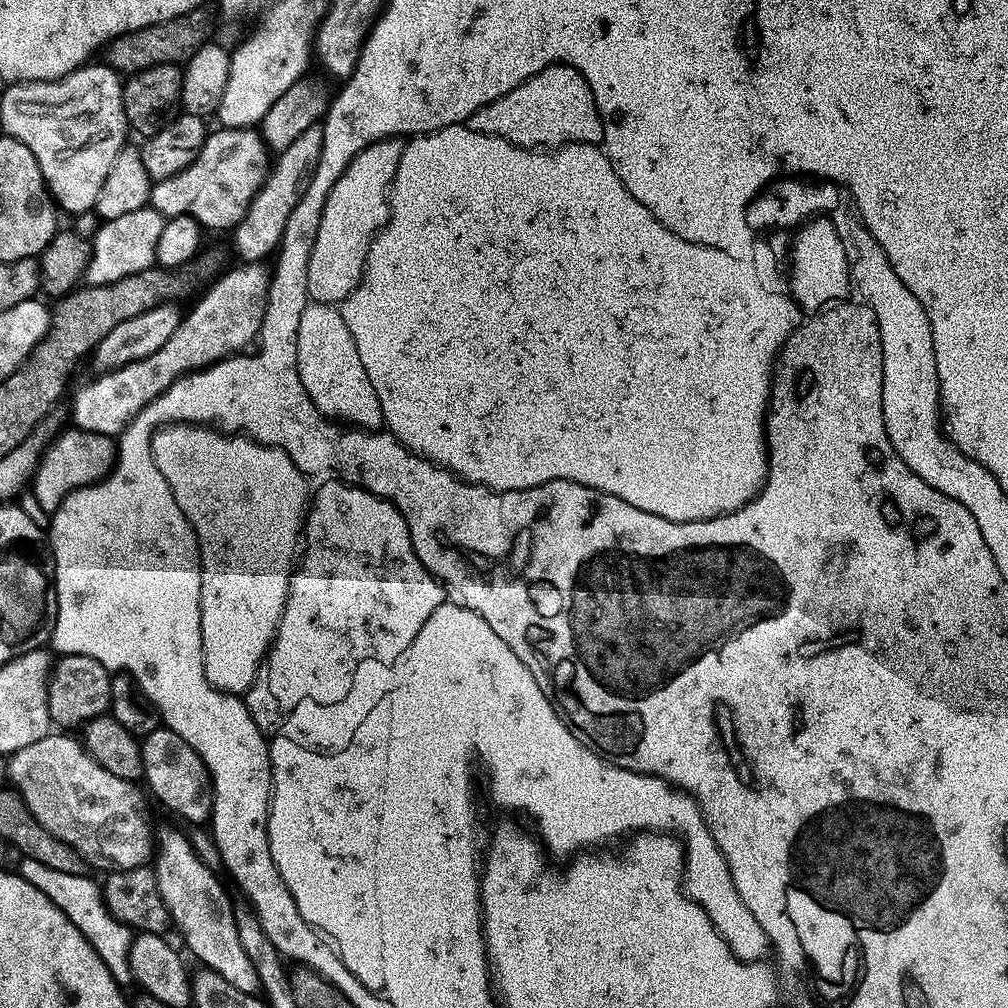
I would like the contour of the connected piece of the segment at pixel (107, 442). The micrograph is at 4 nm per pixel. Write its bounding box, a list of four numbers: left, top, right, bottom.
[30,426,117,514]

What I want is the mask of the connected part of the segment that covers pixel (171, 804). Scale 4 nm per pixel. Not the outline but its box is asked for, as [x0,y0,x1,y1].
[141,727,212,826]

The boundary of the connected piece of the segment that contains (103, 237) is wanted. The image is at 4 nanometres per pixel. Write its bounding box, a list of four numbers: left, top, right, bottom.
[86,206,165,284]

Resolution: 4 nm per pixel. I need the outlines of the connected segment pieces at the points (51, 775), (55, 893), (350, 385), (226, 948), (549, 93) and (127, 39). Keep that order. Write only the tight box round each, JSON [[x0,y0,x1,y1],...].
[[8,734,154,866],[18,858,134,985],[296,302,383,430],[154,828,260,994],[465,64,604,150],[103,7,209,74]]

